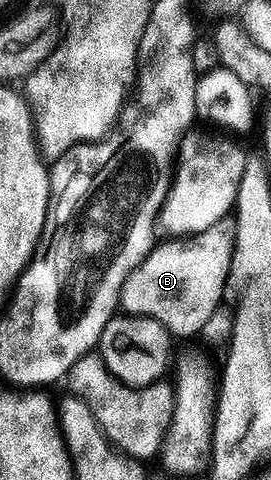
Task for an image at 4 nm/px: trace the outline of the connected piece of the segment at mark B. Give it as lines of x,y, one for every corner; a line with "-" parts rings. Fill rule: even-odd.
226,217
194,235
169,237
166,240
166,243
158,242
153,252
129,274
121,287
119,307
124,314
142,315
159,321
170,336
193,335
208,325
209,318
216,313
217,306
221,303
225,282
230,282
234,244
237,242
237,225
232,218

